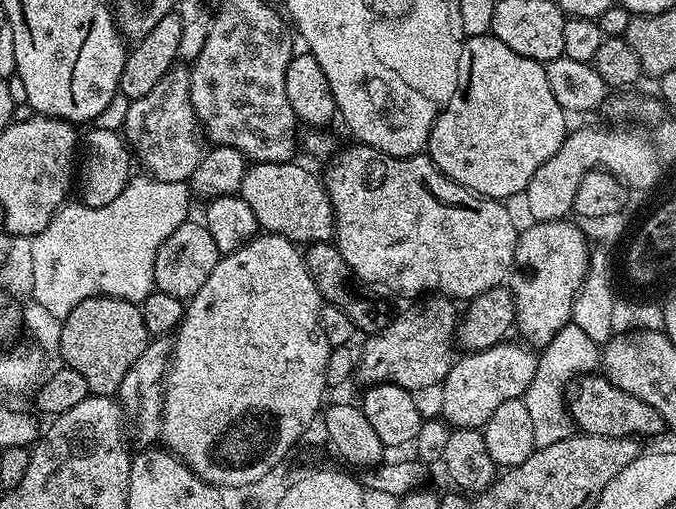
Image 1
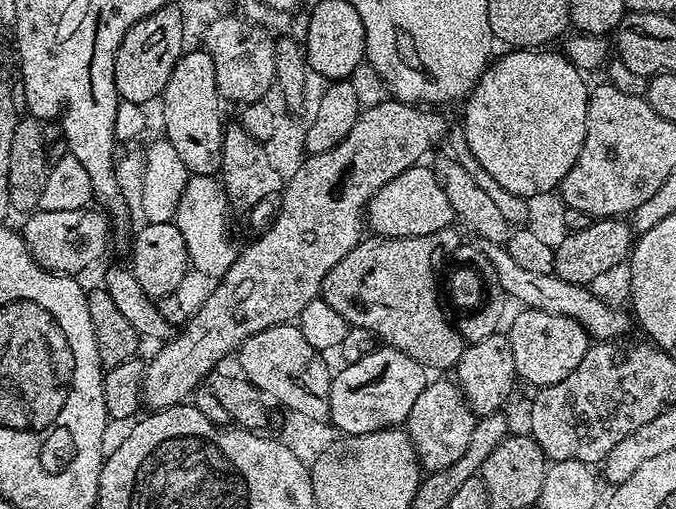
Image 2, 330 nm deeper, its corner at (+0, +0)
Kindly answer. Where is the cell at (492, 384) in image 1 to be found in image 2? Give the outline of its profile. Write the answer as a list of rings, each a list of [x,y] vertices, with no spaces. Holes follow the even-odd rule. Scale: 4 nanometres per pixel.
[[[520,310],[512,329],[507,329],[510,338],[510,350],[514,350],[514,366],[517,377],[525,385],[543,386],[562,382],[570,370],[582,362],[590,346],[590,335],[574,317],[562,317],[558,314],[543,313],[542,310]]]

